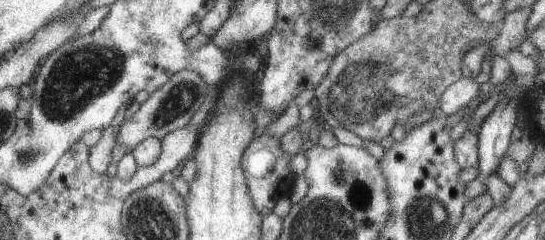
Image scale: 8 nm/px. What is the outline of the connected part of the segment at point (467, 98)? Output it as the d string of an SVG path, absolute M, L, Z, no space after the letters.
M463 77L451 84L439 98L439 112L443 117L451 116L463 107L467 107L479 93L478 84Z

